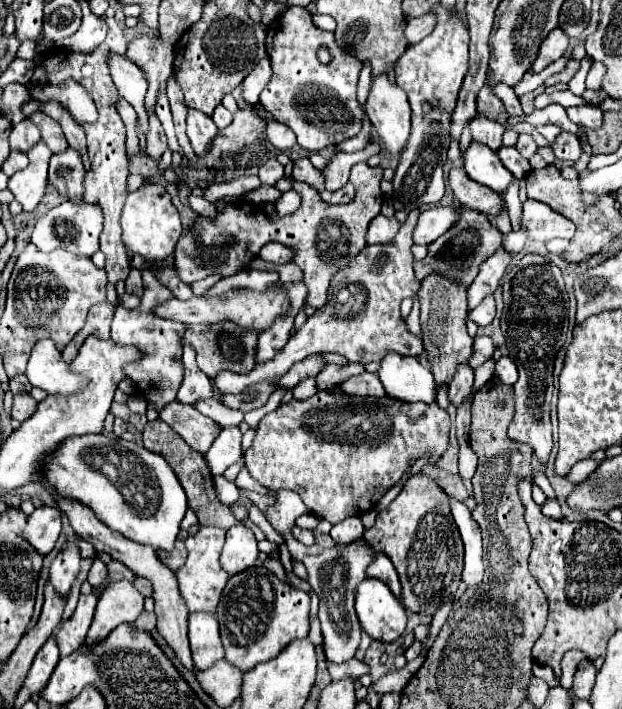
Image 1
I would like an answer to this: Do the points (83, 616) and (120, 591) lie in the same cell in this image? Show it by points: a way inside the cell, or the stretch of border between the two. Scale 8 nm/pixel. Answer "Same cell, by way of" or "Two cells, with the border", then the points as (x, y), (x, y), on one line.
Two cells, with the border (85, 644), (85, 640), (90, 625), (92, 624), (94, 618), (95, 608), (99, 596)

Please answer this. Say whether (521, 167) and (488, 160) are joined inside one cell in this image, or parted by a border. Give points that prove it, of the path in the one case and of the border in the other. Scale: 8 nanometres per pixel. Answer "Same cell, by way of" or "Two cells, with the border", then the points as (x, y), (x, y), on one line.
Two cells, with the border (497, 152), (502, 165), (515, 178)

